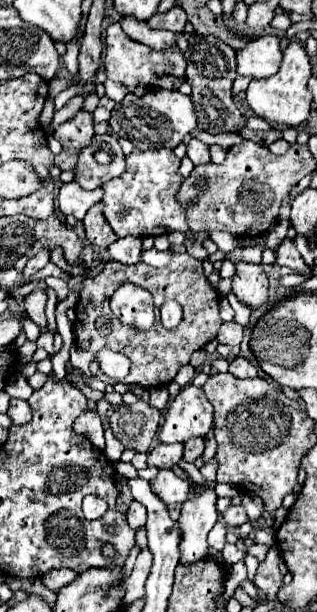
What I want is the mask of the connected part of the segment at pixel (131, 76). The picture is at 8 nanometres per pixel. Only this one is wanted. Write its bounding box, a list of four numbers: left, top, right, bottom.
[103,22,185,92]

